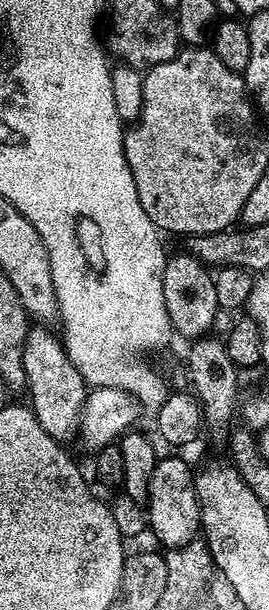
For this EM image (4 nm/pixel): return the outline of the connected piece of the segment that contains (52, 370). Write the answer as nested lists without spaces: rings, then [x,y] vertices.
[[[49,326],[30,327],[23,350],[23,370],[27,374],[27,397],[39,426],[58,442],[74,439],[81,422],[85,405],[87,385],[79,370],[65,352],[62,337],[52,332]]]

